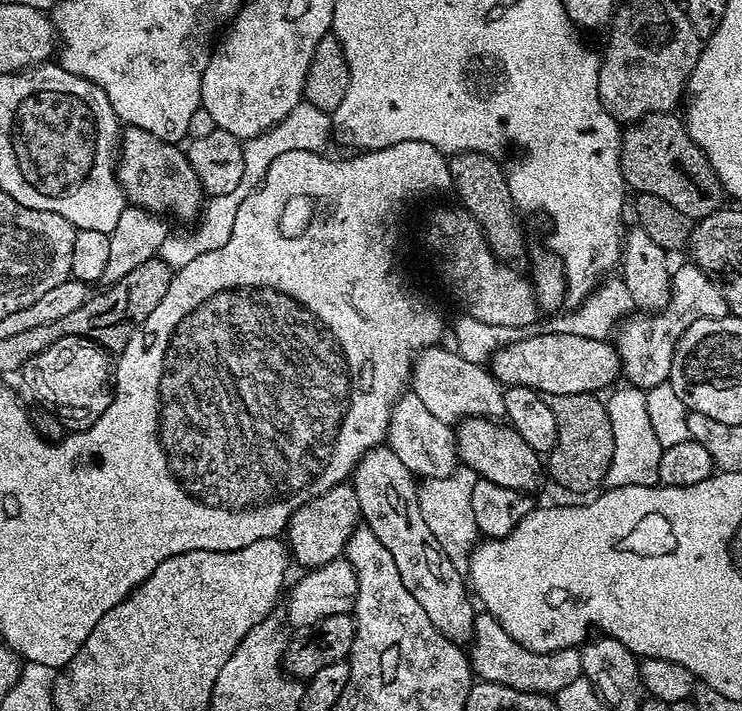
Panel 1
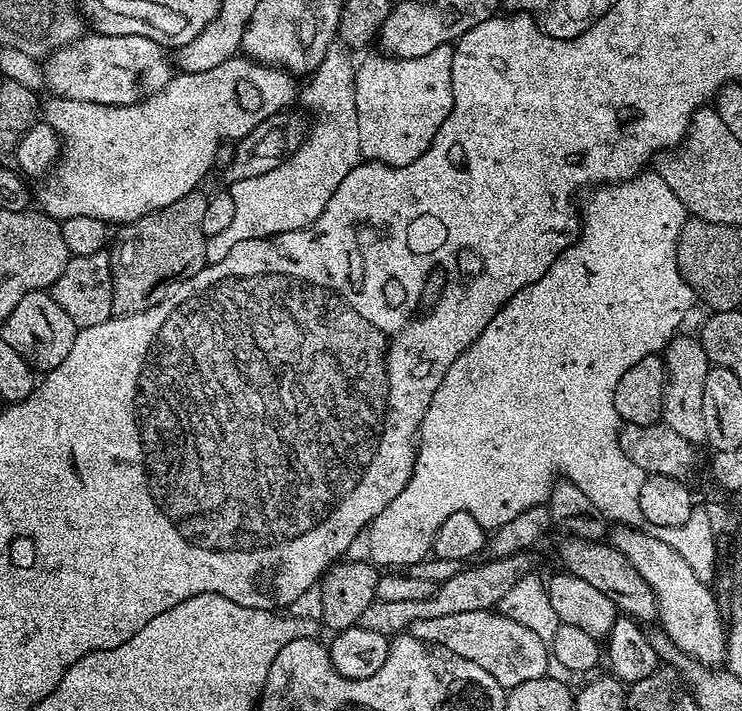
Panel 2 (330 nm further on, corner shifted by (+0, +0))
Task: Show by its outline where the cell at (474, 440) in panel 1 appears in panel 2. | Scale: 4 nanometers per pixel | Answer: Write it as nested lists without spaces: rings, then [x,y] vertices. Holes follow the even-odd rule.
[[[568,536],[560,544],[560,560],[563,571],[569,572],[574,578],[582,578],[582,582],[587,582],[590,586],[595,586],[597,590],[602,590],[610,602],[614,602],[617,613],[631,616],[637,622],[644,620],[655,621],[656,599],[642,574],[630,566],[623,554],[612,547],[608,542],[597,542],[594,540],[580,540],[577,536]]]

